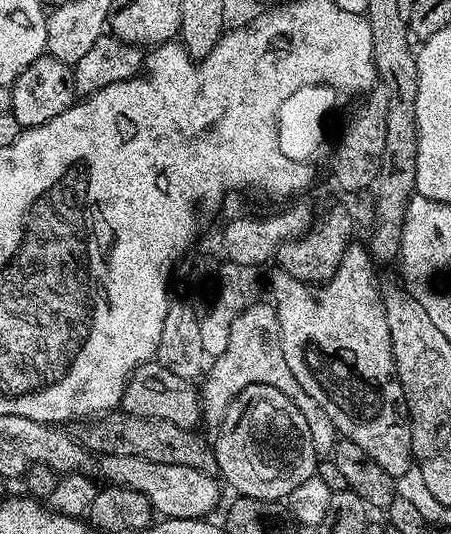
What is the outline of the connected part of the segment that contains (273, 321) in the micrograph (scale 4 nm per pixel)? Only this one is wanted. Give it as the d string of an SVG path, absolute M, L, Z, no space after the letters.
M273 302L254 303L251 307L250 304L243 306L236 321L232 321L232 333L228 337L228 341L215 355L218 356L215 359L213 356L200 383L202 419L211 429L217 429L221 425L228 405L232 405L232 401L241 391L248 389L248 385L263 383L272 385L272 389L280 389L280 393L287 395L296 405L296 409L300 409L300 412L304 413L318 457L326 457L333 452L340 438L338 430L332 425L332 417L328 417L328 413L324 413L324 409L320 409L320 401L316 401L316 397L310 396L303 389L300 381L296 381L296 373L292 373L292 368L288 366L280 337L278 308L274 306Z

